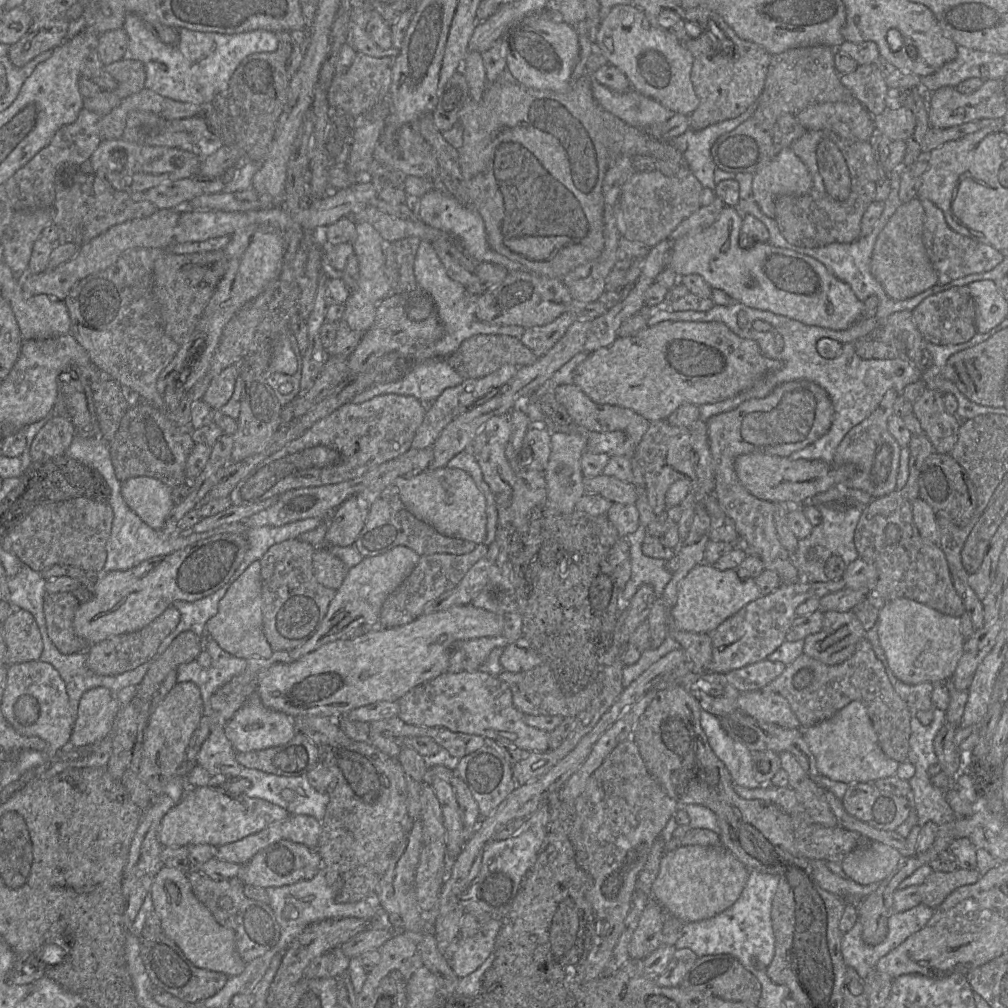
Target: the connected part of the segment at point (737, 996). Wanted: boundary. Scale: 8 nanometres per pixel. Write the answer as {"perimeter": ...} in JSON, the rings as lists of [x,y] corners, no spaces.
{"perimeter":[[[728,954],[698,957],[679,986],[686,990],[711,994],[726,1001],[748,1002],[755,1005],[761,997],[761,984],[758,979],[735,957]]]}

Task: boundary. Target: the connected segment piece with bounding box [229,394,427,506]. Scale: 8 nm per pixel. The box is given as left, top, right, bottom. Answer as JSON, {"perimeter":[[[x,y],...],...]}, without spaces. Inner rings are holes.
{"perimeter":[[[398,394],[379,395],[360,404],[348,402],[256,466],[230,493],[232,505],[251,505],[288,490],[360,477],[409,451],[426,411],[427,405],[415,397]]]}

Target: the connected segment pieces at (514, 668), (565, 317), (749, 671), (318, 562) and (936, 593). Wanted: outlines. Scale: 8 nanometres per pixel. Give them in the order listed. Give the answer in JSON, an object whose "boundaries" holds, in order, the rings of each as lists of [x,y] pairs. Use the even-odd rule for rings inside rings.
{"boundaries":[[[[520,637],[515,642],[505,646],[500,656],[502,669],[508,672],[527,671],[541,663],[541,657],[524,637]]],[[[563,313],[549,324],[525,329],[520,340],[540,358],[563,337],[576,320],[578,319],[573,314]]],[[[767,659],[749,664],[725,674],[727,681],[740,692],[760,690],[785,670],[782,662],[772,662]]],[[[326,547],[316,550],[313,567],[318,582],[334,590],[341,587],[349,571],[345,563]]],[[[925,434],[912,435],[909,443],[909,476],[902,489],[896,489],[862,507],[854,543],[859,557],[872,564],[878,573],[874,587],[866,599],[878,610],[897,598],[907,598],[929,606],[943,614],[961,617],[965,612],[956,593],[952,575],[943,551],[935,543],[925,541],[919,534],[912,516],[913,501],[919,497],[918,476],[925,459],[934,452]]]]}

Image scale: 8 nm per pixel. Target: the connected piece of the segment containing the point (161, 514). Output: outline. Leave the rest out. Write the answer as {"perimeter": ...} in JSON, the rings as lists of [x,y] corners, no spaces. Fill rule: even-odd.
{"perimeter":[[[139,476],[123,482],[121,493],[128,507],[149,527],[161,530],[174,507],[172,489],[156,478]]]}

